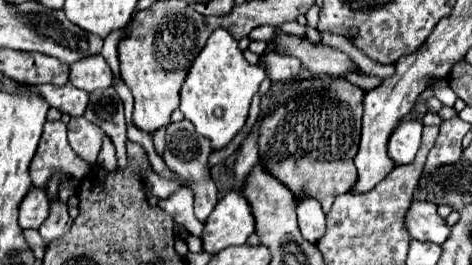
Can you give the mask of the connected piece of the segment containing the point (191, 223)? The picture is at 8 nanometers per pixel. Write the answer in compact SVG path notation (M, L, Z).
M181 186L175 190L167 200L159 200L159 206L175 218L175 222L183 224L193 236L203 234L203 224L193 214L193 190L187 186Z

